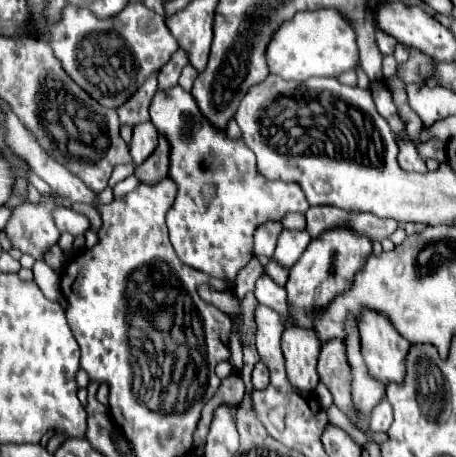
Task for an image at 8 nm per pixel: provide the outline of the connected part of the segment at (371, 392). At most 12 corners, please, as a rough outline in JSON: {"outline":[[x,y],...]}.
{"outline":[[360,336],[346,340],[352,394],[362,412],[382,400],[384,388],[364,372]]}

